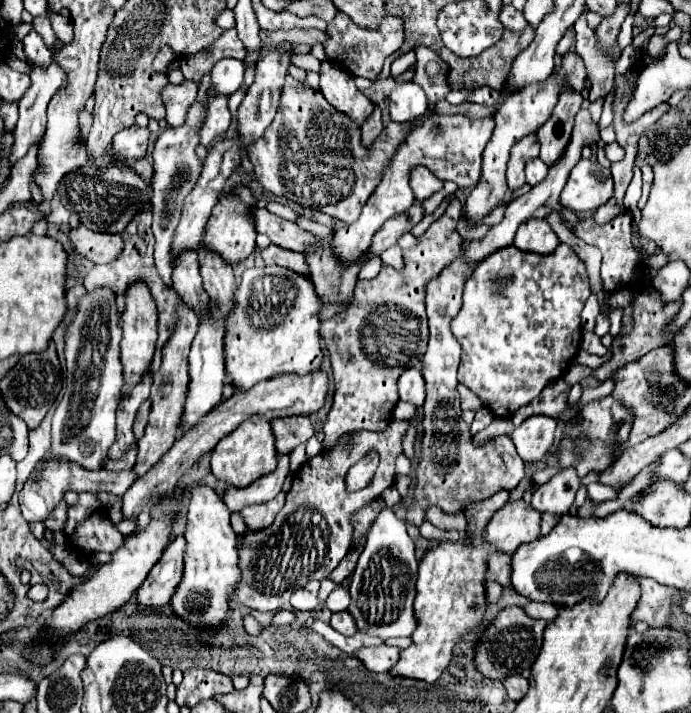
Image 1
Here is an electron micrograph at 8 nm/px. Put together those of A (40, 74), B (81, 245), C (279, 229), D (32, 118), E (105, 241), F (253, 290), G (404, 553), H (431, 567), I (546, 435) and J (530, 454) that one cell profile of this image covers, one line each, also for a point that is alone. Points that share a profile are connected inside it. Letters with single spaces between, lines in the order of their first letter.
A D
B E
C
F
G
H
I J

